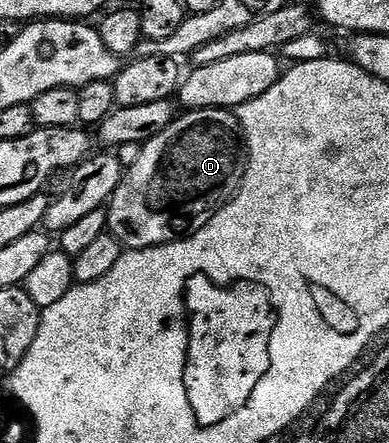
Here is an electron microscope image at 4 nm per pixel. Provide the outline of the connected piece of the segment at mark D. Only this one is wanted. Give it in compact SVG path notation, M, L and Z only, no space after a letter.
M185 110L178 113L177 117L173 119L173 122L167 124L167 128L163 128L163 132L159 132L159 136L155 136L152 140L142 145L139 152L139 160L135 160L135 164L124 171L119 188L113 193L112 198L107 203L108 233L113 234L115 240L119 240L121 247L127 250L145 250L148 247L162 246L168 242L175 242L179 238L187 238L199 228L203 228L203 224L207 224L207 220L211 220L211 216L215 216L219 210L233 199L233 195L241 187L246 165L247 151L245 149L241 120L234 111Z

